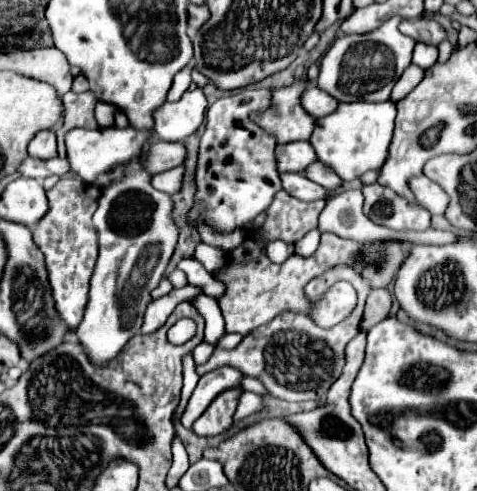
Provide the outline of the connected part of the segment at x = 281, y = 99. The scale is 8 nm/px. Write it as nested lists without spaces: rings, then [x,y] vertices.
[[[298,81],[272,91],[272,105],[262,111],[250,113],[250,119],[276,139],[276,143],[292,143],[310,137],[314,119],[306,115],[298,103],[308,81]]]

